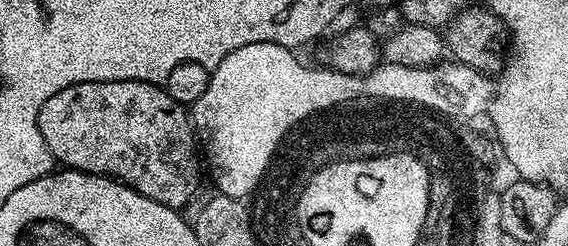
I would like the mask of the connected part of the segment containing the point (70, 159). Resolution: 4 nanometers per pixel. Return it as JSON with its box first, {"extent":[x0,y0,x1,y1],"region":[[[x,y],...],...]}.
{"extent":[37,81,203,209],"region":[[[143,81],[76,83],[59,89],[55,97],[47,97],[43,109],[39,109],[37,120],[45,147],[51,149],[54,160],[62,168],[105,175],[127,184],[151,201],[159,201],[159,205],[182,209],[192,201],[197,186],[203,183],[203,159],[192,140],[190,112],[186,104],[171,98],[164,86]]]}

